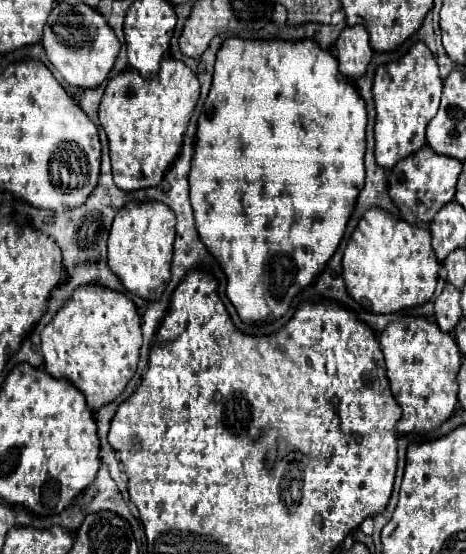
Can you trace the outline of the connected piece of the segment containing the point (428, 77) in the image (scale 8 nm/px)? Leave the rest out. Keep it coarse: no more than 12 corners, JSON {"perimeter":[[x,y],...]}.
{"perimeter":[[423,42],[377,68],[375,160],[425,146],[443,80]]}

